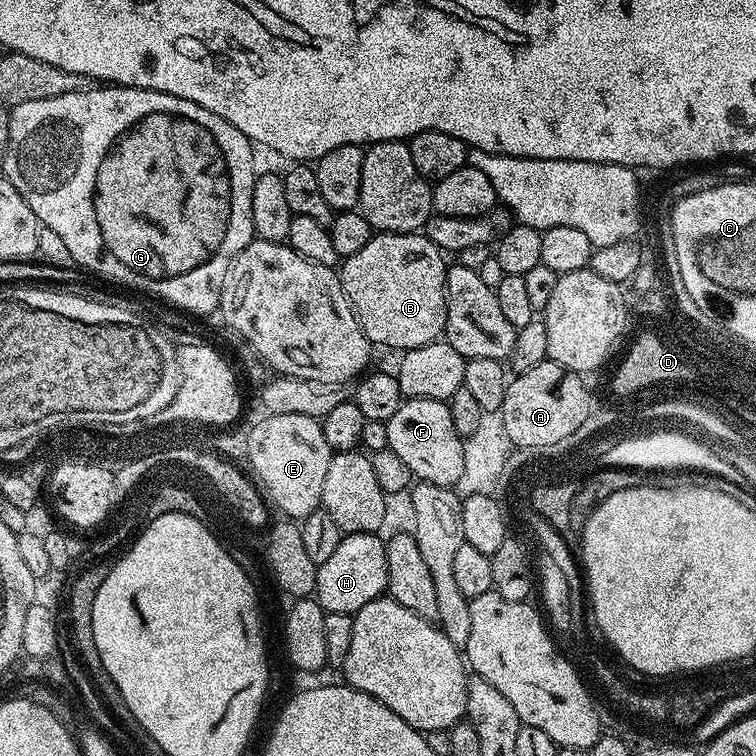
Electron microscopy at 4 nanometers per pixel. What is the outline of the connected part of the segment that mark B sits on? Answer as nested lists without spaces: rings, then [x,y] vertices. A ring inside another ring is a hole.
[[[415,232],[373,234],[370,242],[366,242],[366,246],[358,250],[358,254],[343,257],[338,268],[342,290],[356,311],[369,345],[381,344],[384,348],[407,350],[426,346],[441,339],[448,309],[446,274],[449,265],[444,264],[444,260],[445,253],[441,252],[438,246],[434,246],[434,242],[430,242],[427,236]]]

